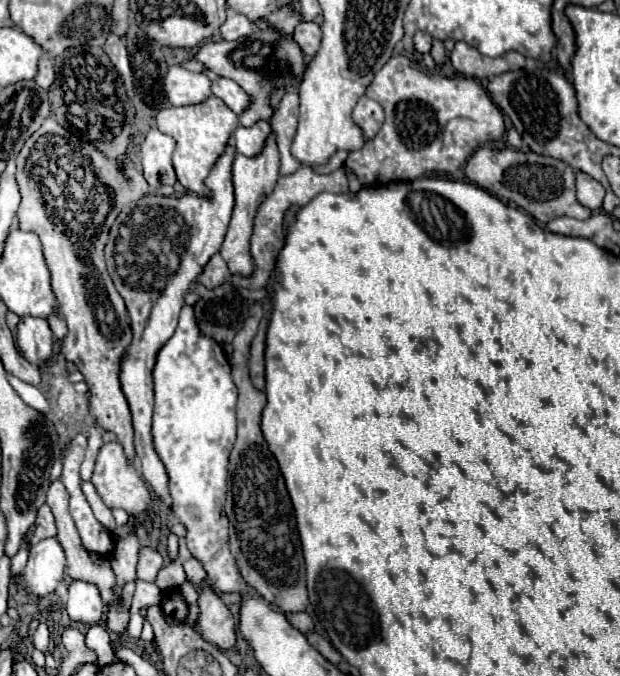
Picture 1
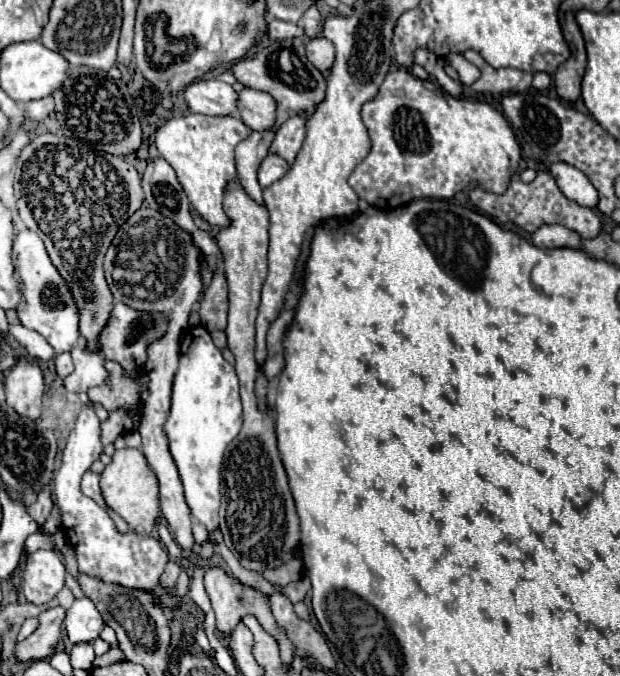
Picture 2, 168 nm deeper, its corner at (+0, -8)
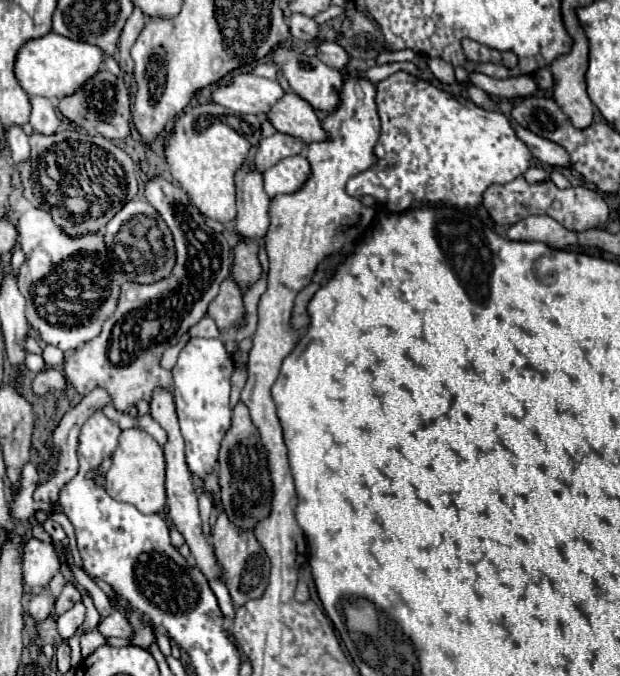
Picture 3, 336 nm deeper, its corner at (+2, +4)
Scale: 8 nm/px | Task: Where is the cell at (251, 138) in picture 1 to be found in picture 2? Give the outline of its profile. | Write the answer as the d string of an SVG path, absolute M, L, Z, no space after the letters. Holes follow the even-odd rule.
M268 152L268 156L260 162L260 168L258 168L258 182L262 188L270 186L272 182L280 180L284 174L288 172L288 162L282 160L280 156Z

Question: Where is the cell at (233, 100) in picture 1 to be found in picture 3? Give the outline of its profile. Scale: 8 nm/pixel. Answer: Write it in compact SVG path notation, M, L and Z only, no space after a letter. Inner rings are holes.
M294 92L284 94L284 98L278 100L278 104L274 104L266 116L278 132L298 138L304 146L330 140L316 116L316 110L310 108L310 104L306 104Z

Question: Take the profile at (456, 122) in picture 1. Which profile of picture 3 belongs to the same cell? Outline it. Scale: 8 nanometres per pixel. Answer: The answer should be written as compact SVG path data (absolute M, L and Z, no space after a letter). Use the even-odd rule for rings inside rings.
M396 72L382 80L378 84L376 104L382 122L382 134L378 144L374 146L378 164L348 180L346 192L354 198L362 198L368 194L394 214L406 212L414 204L430 206L438 202L456 208L476 208L482 204L482 192L490 184L512 182L530 168L532 154L526 148L526 144L518 140L510 120L502 112L482 110L470 100L436 88L434 84L420 80L408 72Z

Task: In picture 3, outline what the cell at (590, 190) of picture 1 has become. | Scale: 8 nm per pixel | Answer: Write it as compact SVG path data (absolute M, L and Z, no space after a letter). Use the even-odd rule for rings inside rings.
M512 122L514 126L514 132L516 136L528 146L528 150L532 152L534 158L538 158L540 162L546 162L550 166L568 166L568 154L562 146L542 138L542 136L536 136L534 132L530 132L528 128L522 128L518 122Z

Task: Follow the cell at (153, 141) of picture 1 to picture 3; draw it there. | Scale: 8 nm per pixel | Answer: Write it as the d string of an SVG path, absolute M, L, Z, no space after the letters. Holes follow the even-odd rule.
M154 178L154 180L148 182L144 194L146 194L146 200L166 220L166 224L168 224L168 228L170 228L170 232L174 236L174 248L176 248L174 272L170 276L166 276L166 280L158 280L154 284L124 282L122 284L122 292L120 292L120 300L118 300L118 308L104 322L102 334L96 336L94 340L90 340L90 342L86 342L78 350L70 352L66 356L66 360L64 360L66 378L76 388L78 394L88 394L88 392L92 392L98 386L106 388L110 392L110 396L112 396L114 408L118 412L128 412L130 416L136 414L136 408L134 408L136 402L140 402L140 400L150 402L150 396L152 396L154 388L172 388L172 372L164 370L160 366L162 352L164 352L166 346L178 344L180 338L200 318L206 316L210 300L214 300L214 296L218 296L218 288L230 276L230 266L232 266L230 246L228 246L226 238L222 234L214 232L212 228L208 232L204 216L194 208L194 204L190 202L188 194L178 186L178 182L168 182L164 178Z

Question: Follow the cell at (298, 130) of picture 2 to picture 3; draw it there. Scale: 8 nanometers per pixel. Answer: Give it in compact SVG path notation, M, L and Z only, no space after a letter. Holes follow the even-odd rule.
M280 132L270 138L262 138L258 152L254 156L254 166L260 174L264 174L266 168L272 168L274 164L278 164L278 160L284 160L286 156L302 154L302 148L304 148L302 142Z

